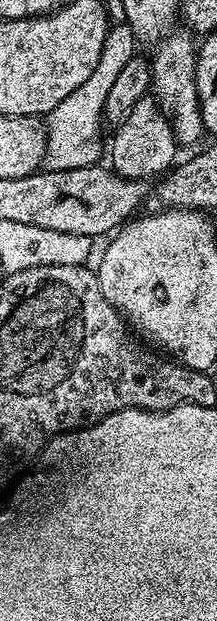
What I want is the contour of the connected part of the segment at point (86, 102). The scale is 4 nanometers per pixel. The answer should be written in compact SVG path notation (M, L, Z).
M113 24L109 27L109 35L103 44L103 52L99 56L99 64L95 64L95 72L91 72L91 76L87 76L84 84L79 84L79 88L75 88L75 92L71 92L71 96L67 96L67 100L63 100L63 104L58 106L47 115L44 119L45 123L45 152L51 156L51 166L55 170L70 170L71 168L83 168L84 166L98 165L100 156L103 154L103 142L101 146L101 126L103 127L103 104L107 100L107 91L111 88L111 84L115 81L115 76L119 76L119 71L127 64L127 60L131 60L135 56L135 48L138 49L139 43L133 37L133 29L124 24Z

